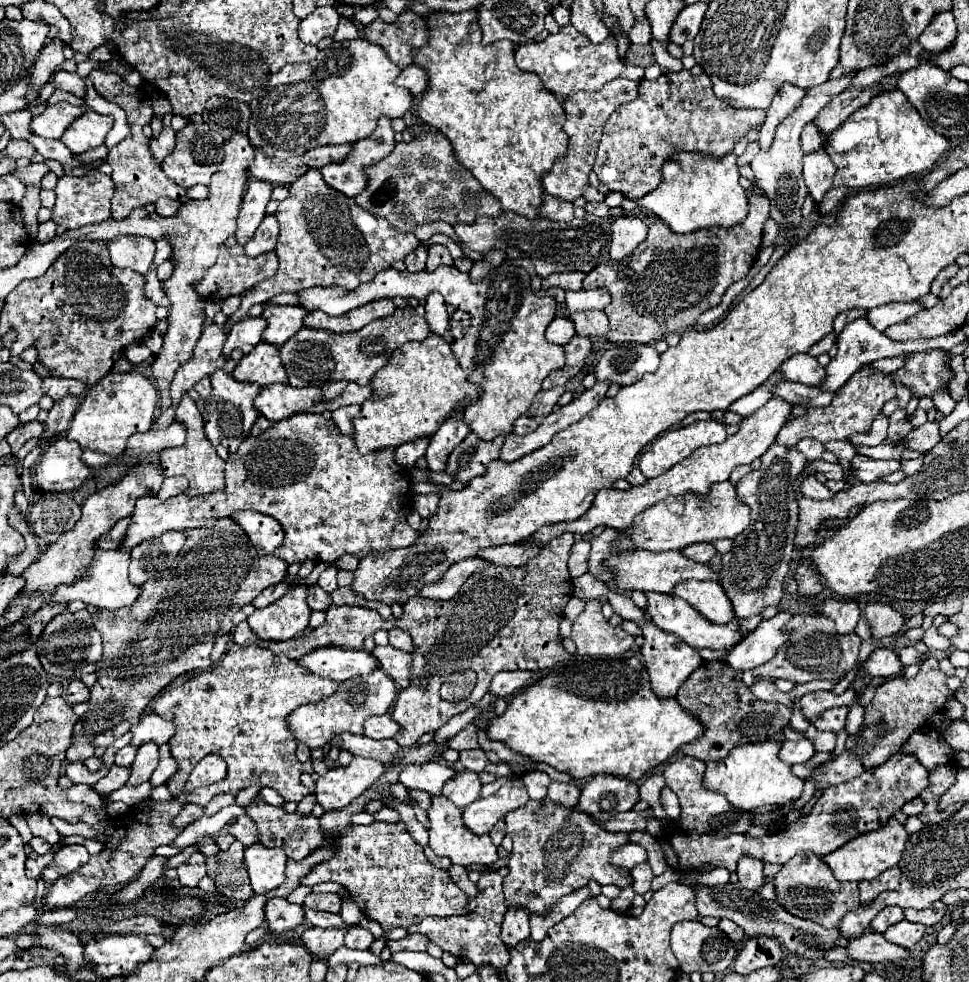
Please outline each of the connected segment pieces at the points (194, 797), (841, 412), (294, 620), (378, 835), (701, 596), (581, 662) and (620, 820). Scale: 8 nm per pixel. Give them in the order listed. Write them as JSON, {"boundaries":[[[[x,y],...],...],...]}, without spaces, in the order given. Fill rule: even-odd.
{"boundaries":[[[[233,645],[221,663],[179,687],[167,687],[151,705],[151,711],[175,725],[175,735],[169,739],[173,759],[179,763],[175,775],[165,783],[169,793],[179,803],[195,803],[205,807],[215,795],[239,795],[249,785],[267,785],[285,801],[299,803],[307,789],[301,785],[303,763],[295,757],[297,743],[285,727],[285,715],[301,703],[317,703],[331,695],[339,683],[309,675],[293,659],[273,655],[257,645]],[[205,755],[219,755],[227,763],[225,778],[212,785],[185,793],[185,783],[193,767]]],[[[865,365],[837,391],[837,399],[833,399],[831,407],[815,407],[815,409],[811,407],[803,417],[787,421],[785,427],[777,433],[775,443],[785,447],[795,447],[801,439],[807,439],[807,437],[817,439],[821,443],[827,443],[833,439],[847,441],[853,433],[867,433],[875,417],[881,413],[883,405],[893,397],[895,397],[893,381],[887,375],[877,373]]],[[[293,585],[291,591],[265,609],[255,609],[247,623],[259,639],[285,641],[301,635],[309,625],[311,609],[305,603],[305,585]]],[[[353,825],[337,839],[337,849],[337,855],[313,867],[313,871],[301,879],[301,885],[317,885],[323,881],[343,885],[359,909],[369,919],[379,921],[385,931],[411,927],[429,915],[459,915],[467,905],[467,895],[449,881],[445,869],[435,867],[423,855],[423,847],[417,845],[401,825]]],[[[689,581],[679,583],[673,589],[673,595],[685,599],[693,609],[697,609],[705,619],[717,625],[725,625],[735,619],[733,605],[729,603],[727,593],[717,581]]],[[[577,659],[575,663],[551,671],[523,693],[517,693],[501,717],[495,717],[487,735],[503,741],[513,751],[527,755],[533,761],[547,763],[557,771],[569,773],[573,779],[585,779],[601,773],[625,777],[629,781],[641,779],[649,769],[673,757],[683,745],[705,733],[703,723],[679,705],[675,697],[661,699],[649,681],[645,665],[637,659]]],[[[627,811],[627,813],[621,813],[621,815],[615,815],[613,819],[609,821],[601,821],[601,819],[595,819],[591,817],[601,829],[609,831],[609,833],[629,833],[629,831],[645,831],[645,815],[643,813],[633,813],[633,811]]]]}

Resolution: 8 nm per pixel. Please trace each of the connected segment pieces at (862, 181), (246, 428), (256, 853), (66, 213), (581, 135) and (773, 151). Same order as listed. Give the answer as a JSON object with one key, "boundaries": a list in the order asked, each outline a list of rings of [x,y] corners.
{"boundaries":[[[[899,89],[873,97],[873,101],[857,109],[837,127],[827,141],[827,153],[837,167],[833,185],[853,189],[885,185],[907,175],[929,171],[947,149],[949,139],[935,133]]],[[[215,371],[211,375],[211,385],[213,385],[213,397],[205,403],[203,411],[203,421],[205,421],[205,433],[207,439],[213,445],[225,445],[229,453],[235,453],[241,441],[249,435],[255,419],[259,417],[259,411],[255,409],[255,397],[259,395],[259,385],[255,383],[237,383],[231,375],[225,371]]],[[[261,843],[245,847],[245,865],[255,893],[265,895],[285,881],[285,851],[265,847]]],[[[93,169],[83,177],[59,177],[55,187],[55,207],[51,209],[51,219],[57,225],[63,225],[66,229],[76,229],[81,225],[99,223],[103,219],[111,217],[111,197],[113,197],[113,181],[109,175],[103,175],[101,171]]],[[[615,79],[613,83],[607,83],[599,91],[599,95],[573,95],[573,99],[565,99],[563,107],[567,113],[567,121],[563,129],[569,135],[569,151],[565,159],[557,161],[553,169],[545,173],[543,187],[549,195],[559,197],[563,201],[575,201],[583,195],[583,189],[589,185],[589,173],[595,163],[603,125],[621,103],[629,103],[627,99],[637,99],[637,85],[637,81]]],[[[847,75],[845,79],[833,79],[833,81],[825,81],[819,87],[807,89],[807,95],[803,97],[801,107],[797,107],[797,111],[793,111],[793,115],[789,115],[787,119],[783,119],[783,123],[777,127],[777,135],[775,141],[771,145],[769,151],[759,151],[755,155],[755,159],[751,161],[751,169],[755,173],[757,179],[757,187],[771,199],[771,217],[773,221],[779,225],[781,231],[785,229],[799,229],[803,225],[803,215],[801,215],[801,205],[803,199],[807,195],[807,187],[803,181],[803,171],[801,171],[801,159],[803,159],[803,151],[799,145],[799,135],[801,129],[841,91],[845,91],[851,83],[853,75]]]]}

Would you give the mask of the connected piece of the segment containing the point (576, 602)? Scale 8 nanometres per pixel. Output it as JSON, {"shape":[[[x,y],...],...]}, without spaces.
{"shape":[[[573,595],[573,597],[569,599],[569,603],[565,605],[565,619],[575,621],[575,619],[577,619],[577,617],[583,613],[583,609],[585,609],[585,601]]]}

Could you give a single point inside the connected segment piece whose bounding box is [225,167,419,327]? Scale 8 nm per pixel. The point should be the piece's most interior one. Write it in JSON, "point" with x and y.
{"point":[325,240]}

